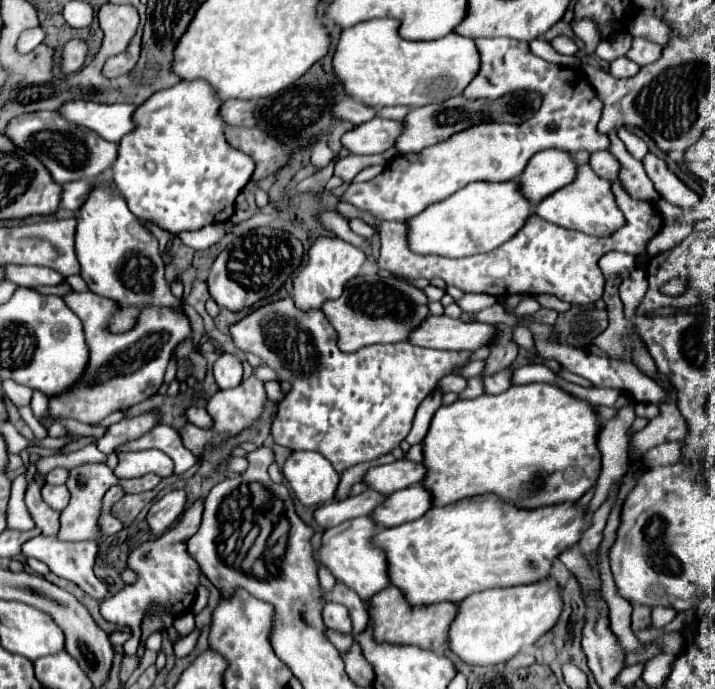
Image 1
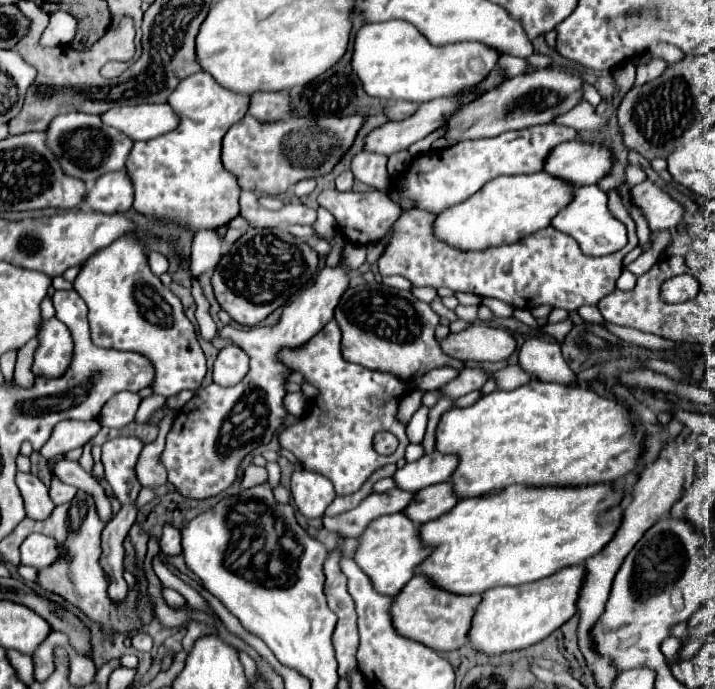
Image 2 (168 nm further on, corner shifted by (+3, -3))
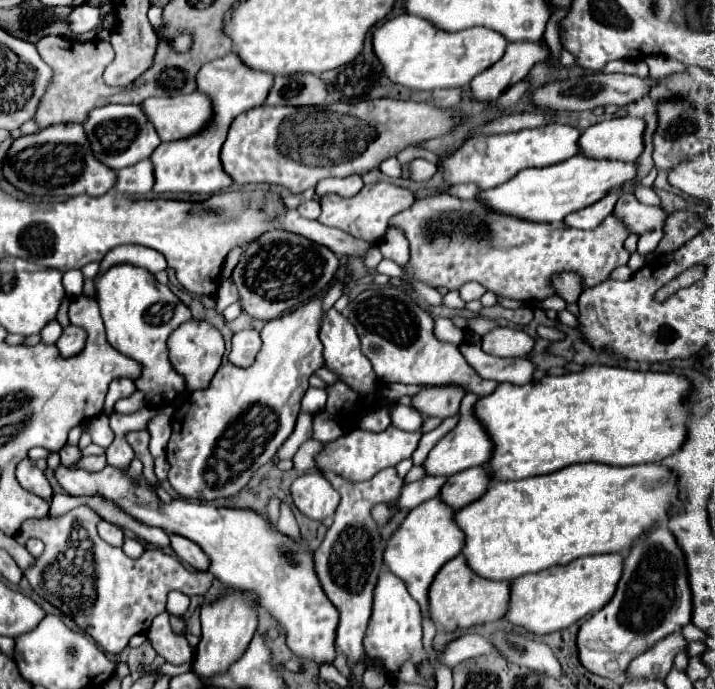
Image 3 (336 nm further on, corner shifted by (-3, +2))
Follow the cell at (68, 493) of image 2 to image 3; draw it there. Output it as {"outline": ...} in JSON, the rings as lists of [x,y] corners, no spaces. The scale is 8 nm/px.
{"outline":[[[133,459],[127,469],[117,469],[107,465],[100,472],[85,471],[85,469],[57,469],[55,477],[59,485],[69,493],[69,495],[101,495],[103,499],[109,499],[115,503],[121,511],[131,515],[135,521],[149,525],[149,527],[159,527],[167,535],[175,533],[181,537],[187,537],[189,541],[197,543],[203,547],[203,551],[211,559],[211,573],[215,579],[219,579],[225,587],[241,589],[241,591],[255,591],[261,597],[261,607],[267,609],[281,625],[287,635],[287,645],[289,649],[299,657],[307,661],[317,661],[317,663],[333,663],[335,659],[335,627],[339,621],[337,609],[331,605],[331,601],[325,597],[321,585],[317,583],[317,575],[313,573],[313,557],[309,551],[307,541],[293,541],[289,537],[283,537],[281,533],[275,531],[263,519],[259,513],[249,513],[249,509],[227,509],[227,507],[213,507],[213,505],[201,505],[201,503],[191,503],[187,499],[171,499],[169,503],[163,503],[155,489],[147,483],[143,477],[143,465],[139,459]]]}

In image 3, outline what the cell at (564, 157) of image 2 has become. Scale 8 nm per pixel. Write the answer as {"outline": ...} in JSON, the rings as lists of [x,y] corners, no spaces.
{"outline":[[[613,117],[591,125],[579,139],[581,155],[595,159],[635,161],[643,153],[645,121],[639,117]]]}

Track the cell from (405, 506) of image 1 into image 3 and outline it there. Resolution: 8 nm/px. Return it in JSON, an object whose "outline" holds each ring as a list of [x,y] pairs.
{"outline":[[[483,465],[471,467],[447,479],[447,483],[441,489],[441,499],[453,509],[461,509],[471,501],[477,501],[487,491],[489,483],[489,469],[485,469]]]}

